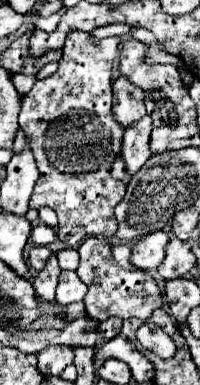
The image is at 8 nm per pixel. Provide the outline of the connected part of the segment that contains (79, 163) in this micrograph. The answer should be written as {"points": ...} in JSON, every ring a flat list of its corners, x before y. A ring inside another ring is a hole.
{"points":[[130,29,124,37,94,41,90,33,72,31,66,37,60,67,50,77,36,81,22,99,20,129,34,153,40,177,30,197,30,207,50,207,58,213,58,239,76,247,86,237,112,237,116,231,114,207,126,193,126,183,112,177,110,167,122,149,124,127,112,111,112,63,122,39,148,43,148,64,176,63,178,57,164,53,146,29]]}

